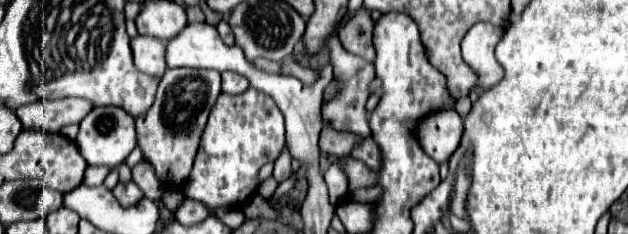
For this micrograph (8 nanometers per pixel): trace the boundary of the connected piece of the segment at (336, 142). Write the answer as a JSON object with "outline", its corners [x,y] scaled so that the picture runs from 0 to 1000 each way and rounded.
{"outline":[[[516,543],[513,577],[510,577],[510,637],[519,654],[529,654],[532,671],[557,662],[557,645],[570,594],[573,594],[570,577],[557,577],[557,568],[545,568],[545,560]]]}

